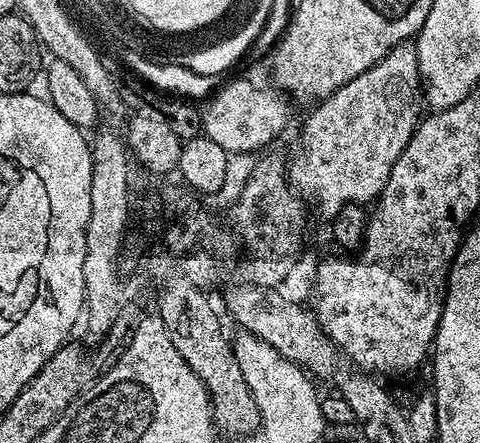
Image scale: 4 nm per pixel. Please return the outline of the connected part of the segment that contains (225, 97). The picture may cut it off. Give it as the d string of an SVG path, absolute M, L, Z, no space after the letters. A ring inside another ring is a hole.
M228 79L205 101L202 113L202 135L224 146L231 154L258 152L266 148L290 124L291 101L277 87L261 88L250 80Z

